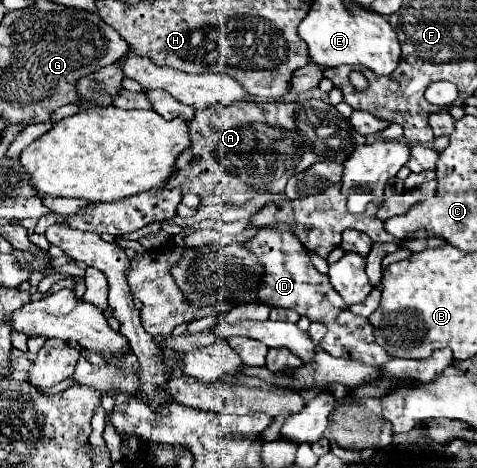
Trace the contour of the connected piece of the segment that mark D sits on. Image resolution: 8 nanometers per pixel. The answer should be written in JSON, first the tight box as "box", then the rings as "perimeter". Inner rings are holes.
{"box":[246,223,390,365],"perimeter":[[[276,223],[270,227],[260,227],[258,233],[250,241],[246,241],[246,247],[250,247],[266,267],[262,289],[256,291],[258,301],[270,303],[272,307],[294,309],[296,313],[306,315],[312,321],[322,321],[328,327],[328,333],[320,341],[320,347],[334,357],[358,359],[366,365],[384,365],[390,361],[384,349],[374,341],[372,323],[364,317],[350,313],[348,305],[334,291],[328,277],[314,269],[310,255],[306,253],[304,245],[300,243],[296,231],[290,225]]]}

